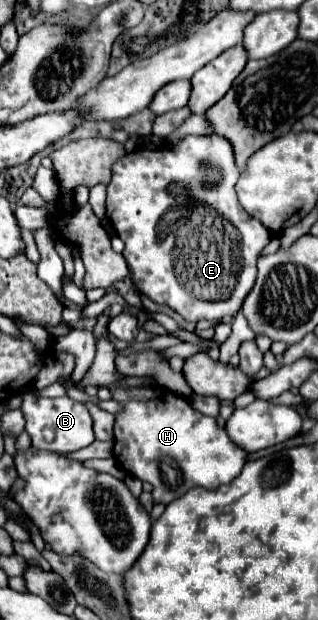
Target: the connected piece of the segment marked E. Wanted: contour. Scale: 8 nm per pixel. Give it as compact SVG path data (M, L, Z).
M189 135L175 149L171 149L171 147L161 147L155 151L135 149L133 153L129 153L127 157L119 159L113 165L113 177L111 177L111 183L107 185L107 217L113 225L113 229L117 231L117 237L125 243L123 257L129 265L133 287L139 291L139 295L147 295L155 303L177 311L183 319L193 321L193 323L197 323L199 319L219 321L219 319L237 315L237 311L241 309L241 301L245 299L245 293L249 293L249 289L253 287L253 281L257 277L257 259L259 259L261 251L265 249L265 245L271 241L269 231L257 219L253 219L251 215L247 215L241 209L237 195L235 195L237 179L239 179L239 169L233 161L233 149L231 149L229 141L225 141L223 137L217 137L217 135L203 135L203 137Z

